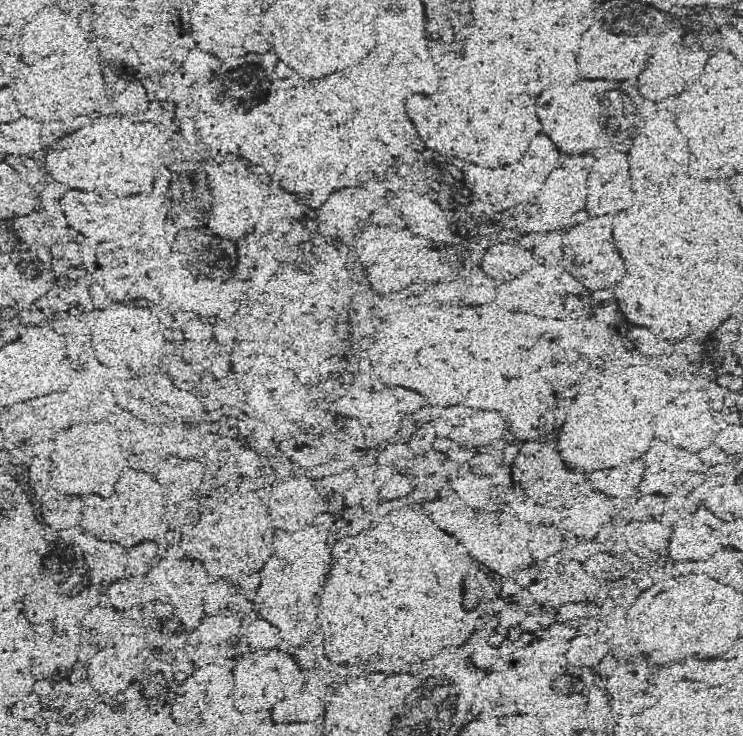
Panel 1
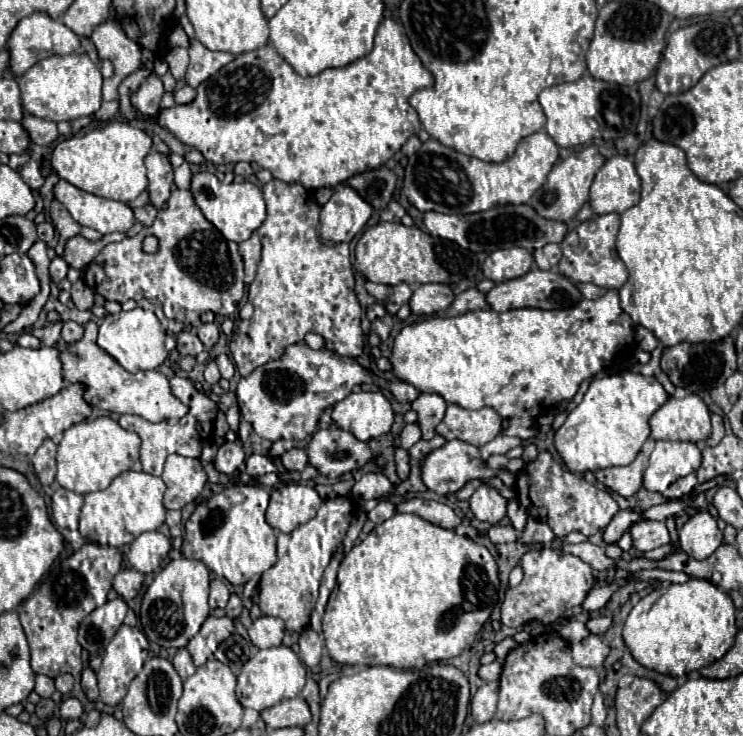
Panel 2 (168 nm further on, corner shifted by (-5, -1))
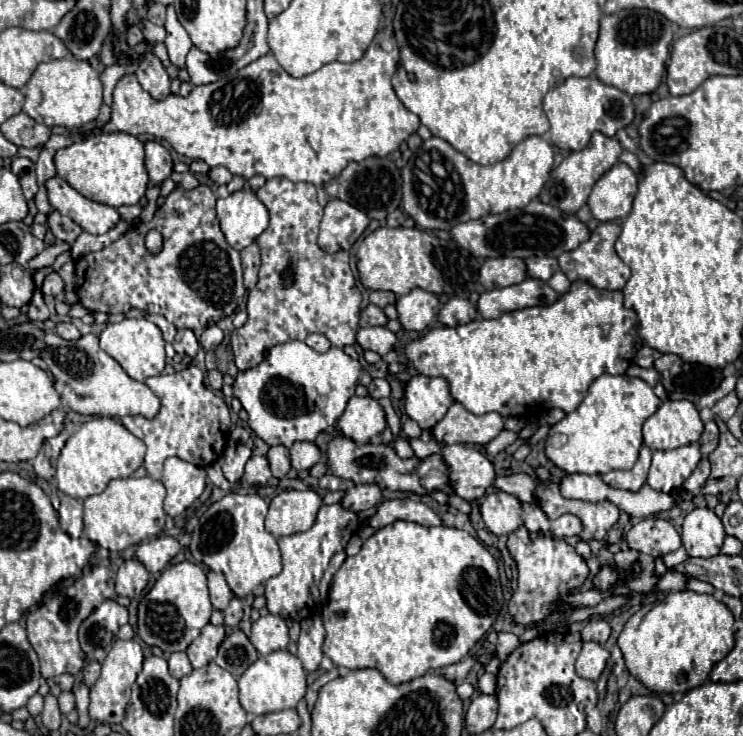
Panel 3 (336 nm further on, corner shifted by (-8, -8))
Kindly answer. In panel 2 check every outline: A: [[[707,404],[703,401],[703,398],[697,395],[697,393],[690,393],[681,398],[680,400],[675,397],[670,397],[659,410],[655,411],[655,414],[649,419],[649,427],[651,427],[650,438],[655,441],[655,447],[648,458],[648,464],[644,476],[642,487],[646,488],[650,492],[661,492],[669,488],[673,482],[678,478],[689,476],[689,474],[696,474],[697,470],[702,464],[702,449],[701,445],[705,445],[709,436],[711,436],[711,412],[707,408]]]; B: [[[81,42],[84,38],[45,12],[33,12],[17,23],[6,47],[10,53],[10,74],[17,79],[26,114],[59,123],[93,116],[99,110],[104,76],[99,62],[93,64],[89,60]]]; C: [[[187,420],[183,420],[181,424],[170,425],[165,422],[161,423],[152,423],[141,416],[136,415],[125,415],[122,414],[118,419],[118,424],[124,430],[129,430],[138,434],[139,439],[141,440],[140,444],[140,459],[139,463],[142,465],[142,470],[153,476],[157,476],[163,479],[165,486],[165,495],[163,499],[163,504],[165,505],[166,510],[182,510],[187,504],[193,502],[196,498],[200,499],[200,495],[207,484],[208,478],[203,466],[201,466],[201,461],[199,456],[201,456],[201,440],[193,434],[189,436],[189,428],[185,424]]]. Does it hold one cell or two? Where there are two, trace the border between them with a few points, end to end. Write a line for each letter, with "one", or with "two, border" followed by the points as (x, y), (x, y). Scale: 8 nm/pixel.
A: two, border (655, 441), (657, 439), (680, 440), (701, 444)
B: two, border (83, 49), (66, 55), (54, 54), (44, 57), (16, 77)
C: two, border (198, 459), (172, 453), (164, 461), (160, 476)

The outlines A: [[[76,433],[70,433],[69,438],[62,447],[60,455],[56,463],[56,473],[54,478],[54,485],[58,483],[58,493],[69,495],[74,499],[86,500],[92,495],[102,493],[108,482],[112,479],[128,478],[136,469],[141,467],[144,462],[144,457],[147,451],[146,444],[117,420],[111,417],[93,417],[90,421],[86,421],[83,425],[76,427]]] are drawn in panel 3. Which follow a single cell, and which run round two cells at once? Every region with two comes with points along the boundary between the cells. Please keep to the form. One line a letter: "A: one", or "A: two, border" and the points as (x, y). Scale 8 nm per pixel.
A: one

